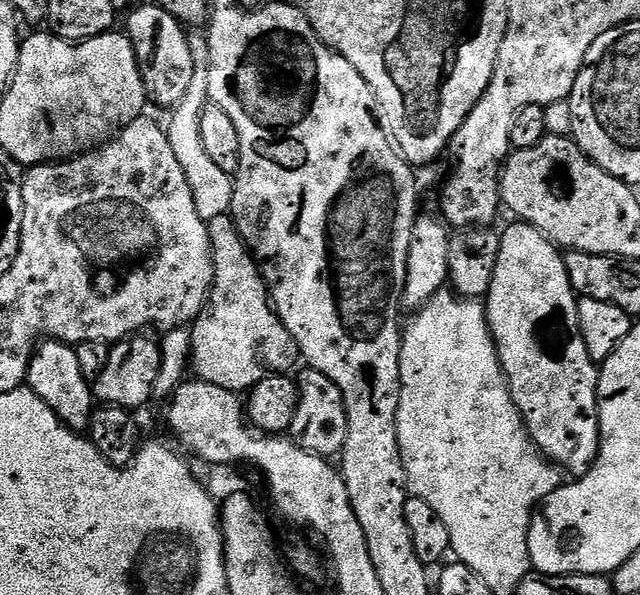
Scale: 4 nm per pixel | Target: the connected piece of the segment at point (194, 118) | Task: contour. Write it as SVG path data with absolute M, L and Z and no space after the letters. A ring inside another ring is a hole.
M193 76L184 97L171 110L166 132L170 139L170 147L174 147L174 155L178 155L178 163L182 163L182 171L190 183L190 191L194 195L194 207L198 207L198 215L206 222L225 216L232 208L233 174L222 171L206 155L202 147L202 135L198 135L200 111L208 101L208 82L203 76Z

